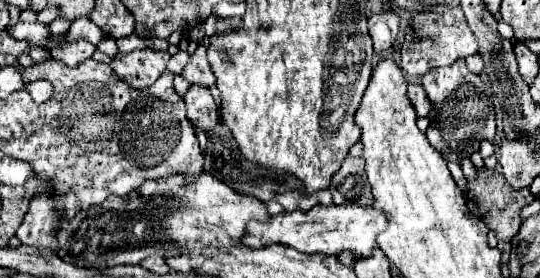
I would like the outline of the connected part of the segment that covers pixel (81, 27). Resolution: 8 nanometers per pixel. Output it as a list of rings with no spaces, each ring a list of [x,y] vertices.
[[[82,16],[80,20],[74,20],[74,24],[70,26],[68,36],[64,40],[76,40],[76,38],[86,38],[92,44],[98,44],[104,38],[104,34],[88,16]]]

